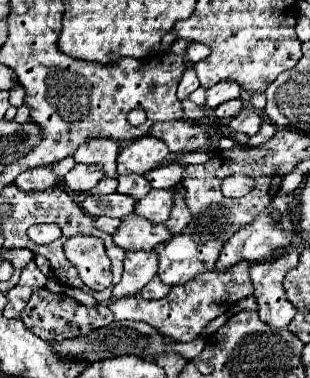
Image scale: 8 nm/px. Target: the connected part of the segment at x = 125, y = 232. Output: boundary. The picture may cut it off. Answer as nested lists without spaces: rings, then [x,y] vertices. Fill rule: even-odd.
[[[127,215],[113,235],[113,241],[125,251],[153,251],[157,243],[169,241],[173,235],[165,229],[165,225],[149,223],[143,217]]]

